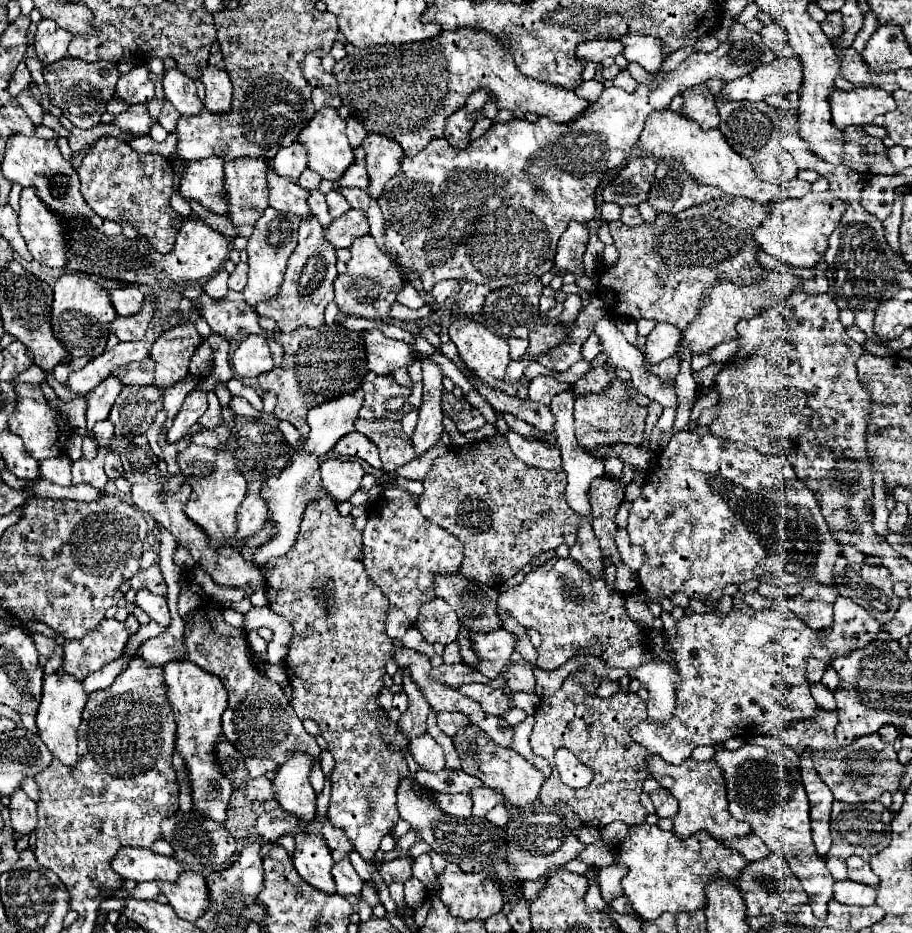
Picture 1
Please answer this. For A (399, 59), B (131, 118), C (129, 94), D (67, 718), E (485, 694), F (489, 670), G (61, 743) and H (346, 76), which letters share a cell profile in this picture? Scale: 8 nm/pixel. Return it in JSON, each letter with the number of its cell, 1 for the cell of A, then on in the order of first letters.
{"A":1,"B":2,"C":3,"D":4,"E":5,"F":6,"G":4,"H":1}

